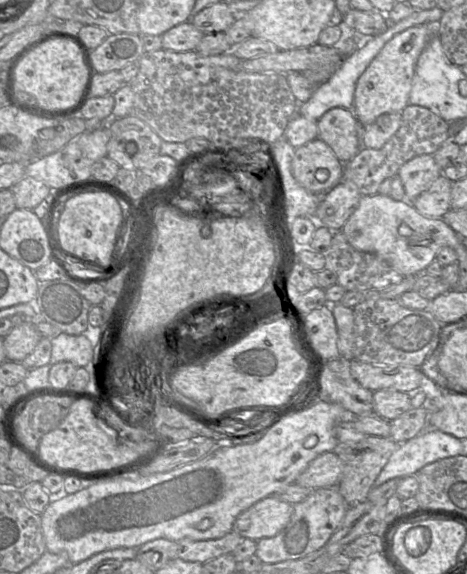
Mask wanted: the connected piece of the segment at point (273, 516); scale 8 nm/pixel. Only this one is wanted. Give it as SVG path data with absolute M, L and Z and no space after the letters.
M279 496L265 497L238 515L232 531L255 541L274 537L287 526L293 509Z

